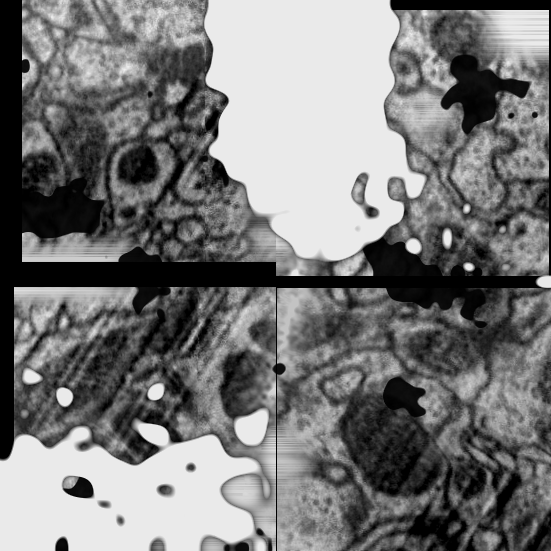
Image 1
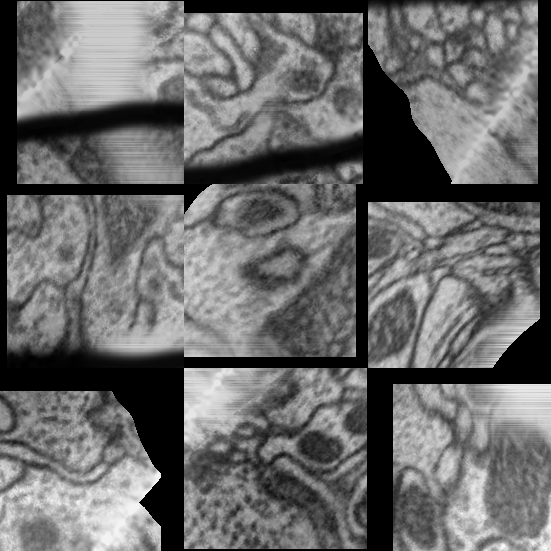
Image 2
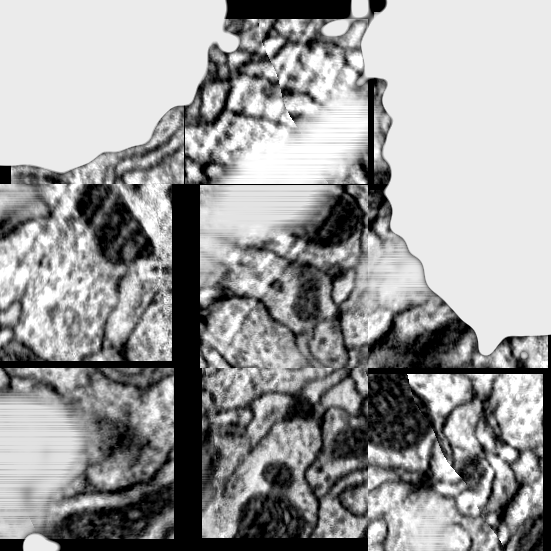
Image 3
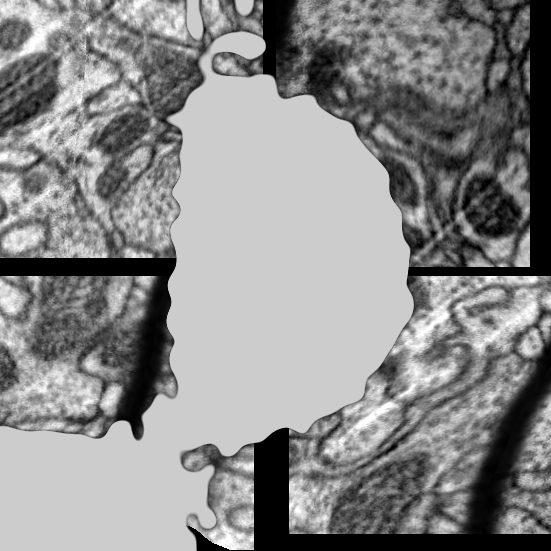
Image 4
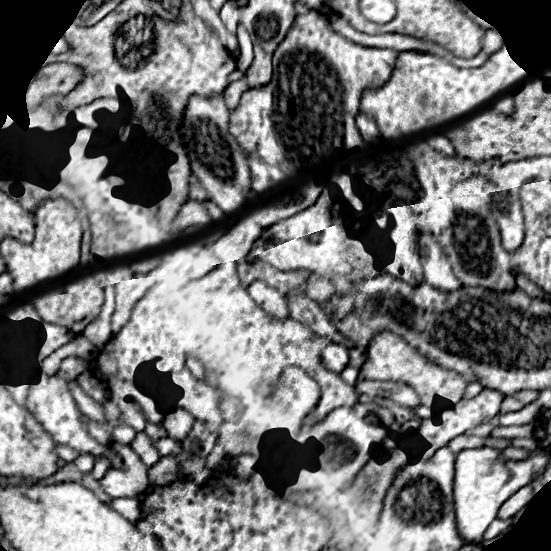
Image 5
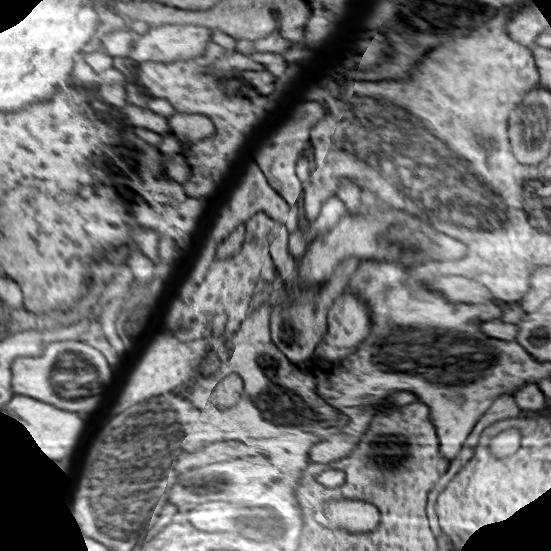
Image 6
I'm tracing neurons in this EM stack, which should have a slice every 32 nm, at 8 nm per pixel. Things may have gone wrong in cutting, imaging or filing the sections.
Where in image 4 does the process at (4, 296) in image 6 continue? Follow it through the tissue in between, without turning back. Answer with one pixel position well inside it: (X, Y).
(500, 70)

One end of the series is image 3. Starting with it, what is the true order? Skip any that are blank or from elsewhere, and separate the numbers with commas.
3, 1, 5, 4, 2, 6

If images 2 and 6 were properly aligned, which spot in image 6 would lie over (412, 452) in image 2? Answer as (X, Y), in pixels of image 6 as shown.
(491, 257)

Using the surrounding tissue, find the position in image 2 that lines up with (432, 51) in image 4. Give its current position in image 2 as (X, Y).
(258, 537)

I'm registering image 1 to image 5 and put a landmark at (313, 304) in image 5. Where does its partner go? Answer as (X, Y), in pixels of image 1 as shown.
(233, 256)

